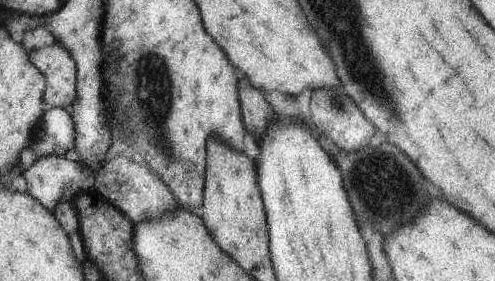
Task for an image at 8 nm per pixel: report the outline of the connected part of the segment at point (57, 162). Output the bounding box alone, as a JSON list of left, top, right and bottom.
[23,156,96,210]

